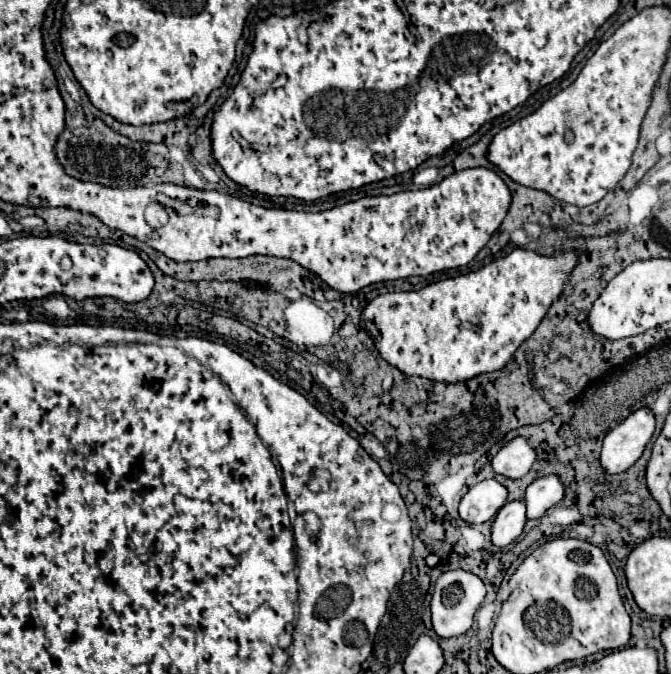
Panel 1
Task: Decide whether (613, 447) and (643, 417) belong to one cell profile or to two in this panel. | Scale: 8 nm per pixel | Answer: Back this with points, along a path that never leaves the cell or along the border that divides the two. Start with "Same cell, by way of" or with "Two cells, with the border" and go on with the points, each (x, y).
Same cell, by way of (630, 437)

